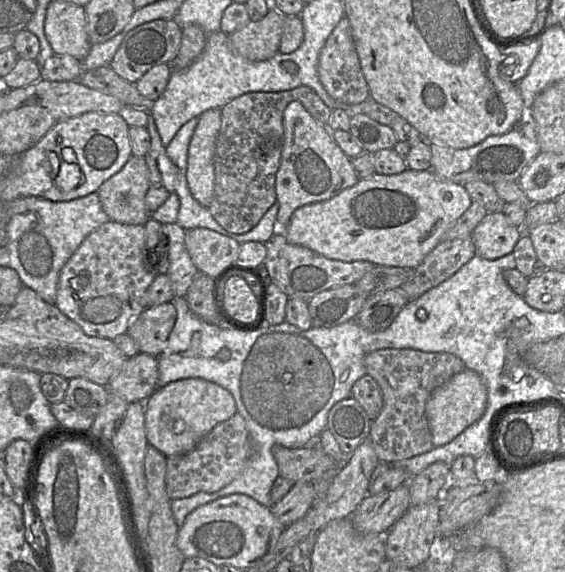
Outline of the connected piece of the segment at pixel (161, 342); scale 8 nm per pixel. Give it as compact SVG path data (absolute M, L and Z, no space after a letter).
M173 302L146 307L128 327L127 334L141 353L158 357L166 347L177 318Z

